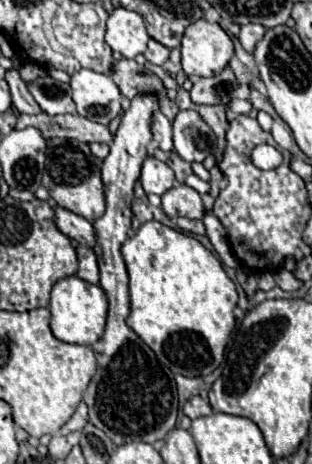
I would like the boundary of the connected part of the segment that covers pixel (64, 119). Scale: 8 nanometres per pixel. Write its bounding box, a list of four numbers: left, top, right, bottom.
[16,115,112,143]

